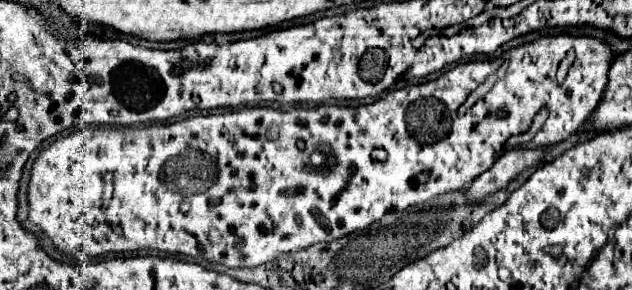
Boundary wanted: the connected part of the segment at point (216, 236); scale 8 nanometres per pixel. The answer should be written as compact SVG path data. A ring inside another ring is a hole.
M560 33L560 35L544 35L536 41L518 45L508 49L502 57L492 59L492 61L470 61L456 65L454 69L442 73L436 81L430 83L420 83L420 85L406 85L404 89L388 93L384 99L372 103L372 105L362 105L356 109L354 115L350 115L350 107L312 107L312 109L292 109L292 111L274 111L270 107L254 107L254 109L242 109L236 113L193 115L182 121L174 121L168 125L152 125L152 127L125 127L121 129L91 129L83 127L82 129L56 139L50 143L34 161L32 173L30 173L30 183L28 183L28 219L34 223L40 231L46 233L46 237L52 241L52 245L66 257L74 257L80 263L92 263L96 259L102 259L106 255L116 255L116 253L130 253L136 255L138 251L160 251L160 253L178 253L196 261L208 261L208 263L218 263L224 267L258 267L262 263L270 263L282 255L294 253L304 249L304 245L314 245L314 243L328 243L334 239L340 239L352 231L368 229L374 221L380 221L388 211L397 209L404 211L412 205L420 205L430 202L432 199L445 194L449 191L467 188L470 183L489 169L500 155L504 141L512 135L522 135L530 129L534 115L542 109L548 107L548 121L544 123L544 129L538 133L536 143L532 145L554 145L564 139L568 139L574 129L578 129L584 119L592 113L594 105L600 101L600 95L606 87L606 77L610 63L614 59L614 49L610 43L600 41L596 37L586 37L586 35L570 35L570 33ZM574 51L576 61L572 69L568 71L566 79L558 85L556 81L556 71L560 61ZM506 63L506 75L504 77L494 77L494 73ZM444 119L452 119L452 129L448 129L448 141L440 141L440 125L444 125ZM374 149L386 151L386 159L378 161L372 157ZM312 153L320 153L322 159L310 159ZM108 173L114 175L114 193L110 201L110 215L108 211L102 209L102 190L103 176Z

